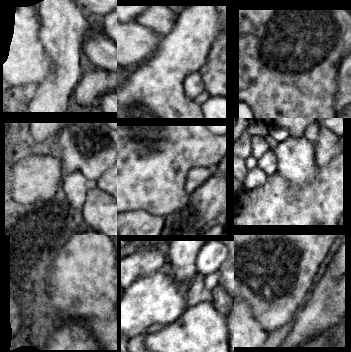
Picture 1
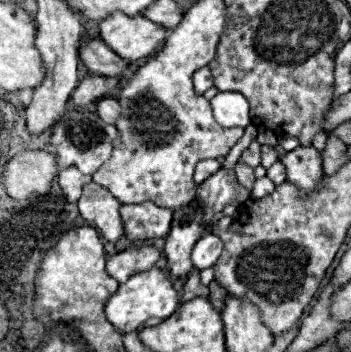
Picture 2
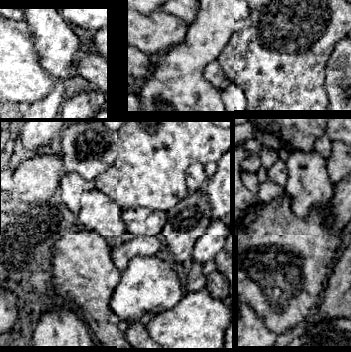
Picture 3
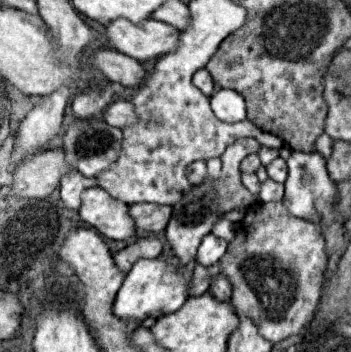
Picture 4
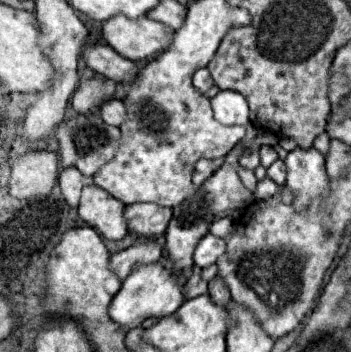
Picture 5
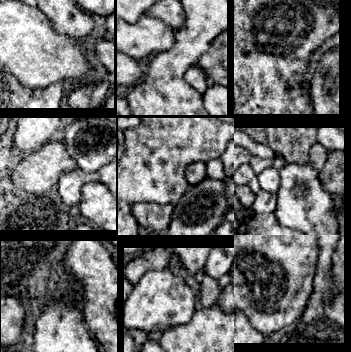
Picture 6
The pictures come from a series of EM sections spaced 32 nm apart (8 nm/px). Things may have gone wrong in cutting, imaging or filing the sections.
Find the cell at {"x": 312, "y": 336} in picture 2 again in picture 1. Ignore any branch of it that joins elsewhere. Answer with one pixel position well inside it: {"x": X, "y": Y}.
{"x": 315, "y": 318}

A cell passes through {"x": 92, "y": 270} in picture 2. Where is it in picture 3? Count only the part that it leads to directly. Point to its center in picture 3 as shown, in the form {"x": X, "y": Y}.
{"x": 83, "y": 274}

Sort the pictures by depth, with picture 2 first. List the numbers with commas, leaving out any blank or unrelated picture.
2, 1, 5, 3, 4, 6

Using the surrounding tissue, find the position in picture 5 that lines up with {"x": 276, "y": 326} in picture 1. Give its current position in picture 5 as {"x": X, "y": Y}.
{"x": 282, "y": 331}

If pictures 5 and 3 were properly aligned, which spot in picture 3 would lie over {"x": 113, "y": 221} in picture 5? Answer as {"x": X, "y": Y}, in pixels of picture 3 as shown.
{"x": 114, "y": 225}

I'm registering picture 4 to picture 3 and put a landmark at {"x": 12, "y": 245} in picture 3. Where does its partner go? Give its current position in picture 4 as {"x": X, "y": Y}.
{"x": 13, "y": 251}

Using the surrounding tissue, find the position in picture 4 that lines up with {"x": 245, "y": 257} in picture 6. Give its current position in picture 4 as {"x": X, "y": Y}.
{"x": 252, "y": 267}

